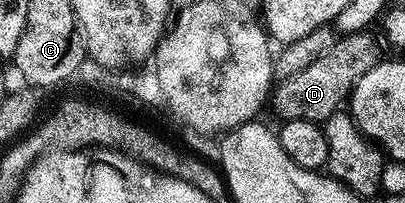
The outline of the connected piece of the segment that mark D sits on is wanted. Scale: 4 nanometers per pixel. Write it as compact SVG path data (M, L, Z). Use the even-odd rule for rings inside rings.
M367 33L342 34L337 43L331 45L331 49L323 53L323 57L318 57L313 64L307 65L307 69L299 69L299 73L284 76L271 92L271 107L273 103L273 111L278 115L278 120L306 119L312 123L324 124L325 120L332 117L335 112L342 110L343 104L353 94L353 86L357 84L359 77L363 77L367 69L371 69L379 62L377 47L368 35Z

